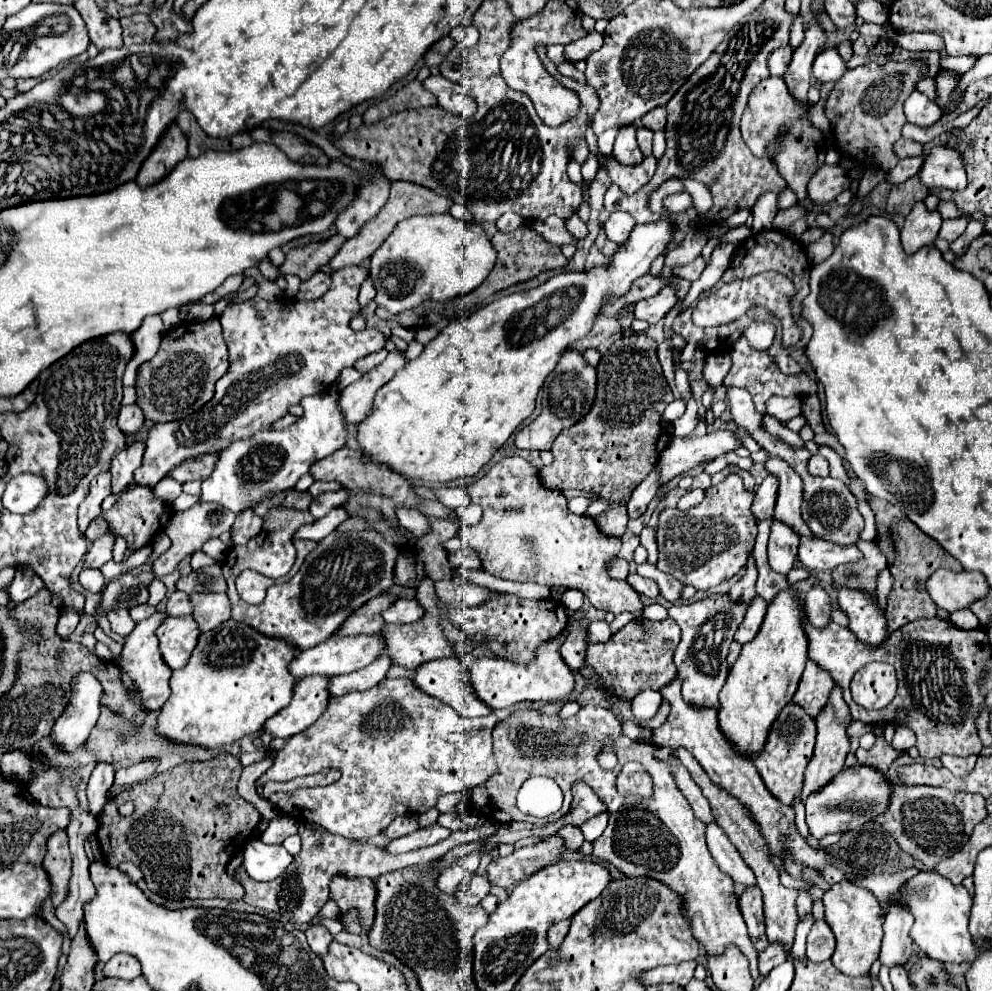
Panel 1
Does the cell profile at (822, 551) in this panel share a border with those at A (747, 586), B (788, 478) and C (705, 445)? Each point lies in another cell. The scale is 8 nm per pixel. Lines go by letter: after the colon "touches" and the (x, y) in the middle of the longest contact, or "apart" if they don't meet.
A: apart
B: touches (808, 538)
C: apart

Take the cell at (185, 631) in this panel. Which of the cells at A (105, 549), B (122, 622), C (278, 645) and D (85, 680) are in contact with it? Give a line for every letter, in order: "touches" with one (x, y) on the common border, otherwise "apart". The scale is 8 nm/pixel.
A: apart
B: apart
C: touches (191, 654)
D: apart

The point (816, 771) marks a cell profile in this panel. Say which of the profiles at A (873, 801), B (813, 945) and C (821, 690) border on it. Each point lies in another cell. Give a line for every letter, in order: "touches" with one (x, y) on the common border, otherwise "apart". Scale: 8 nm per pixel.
A: touches (825, 784)
B: apart
C: touches (827, 701)

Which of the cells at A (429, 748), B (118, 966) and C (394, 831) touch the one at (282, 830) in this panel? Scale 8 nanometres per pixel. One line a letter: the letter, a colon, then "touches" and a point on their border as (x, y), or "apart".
A: touches (289, 815)
B: apart
C: apart

